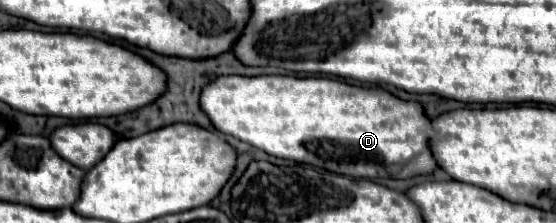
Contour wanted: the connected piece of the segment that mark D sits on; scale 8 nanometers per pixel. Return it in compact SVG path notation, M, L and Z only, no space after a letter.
M218 76L212 82L204 84L202 92L200 92L200 110L210 118L210 122L214 124L214 128L222 134L234 136L254 148L262 148L266 154L272 154L276 158L286 158L286 160L294 160L294 162L302 162L302 164L312 164L312 166L320 166L326 168L330 172L336 174L344 174L344 176L352 176L352 178L412 178L412 176L422 176L422 174L430 174L432 170L436 170L436 162L426 146L428 134L430 134L430 120L424 116L422 106L418 102L404 102L396 96L392 96L390 92L382 90L382 88L362 88L362 86L350 86L346 82L338 82L338 80L330 80L330 78L294 78L294 76Z

